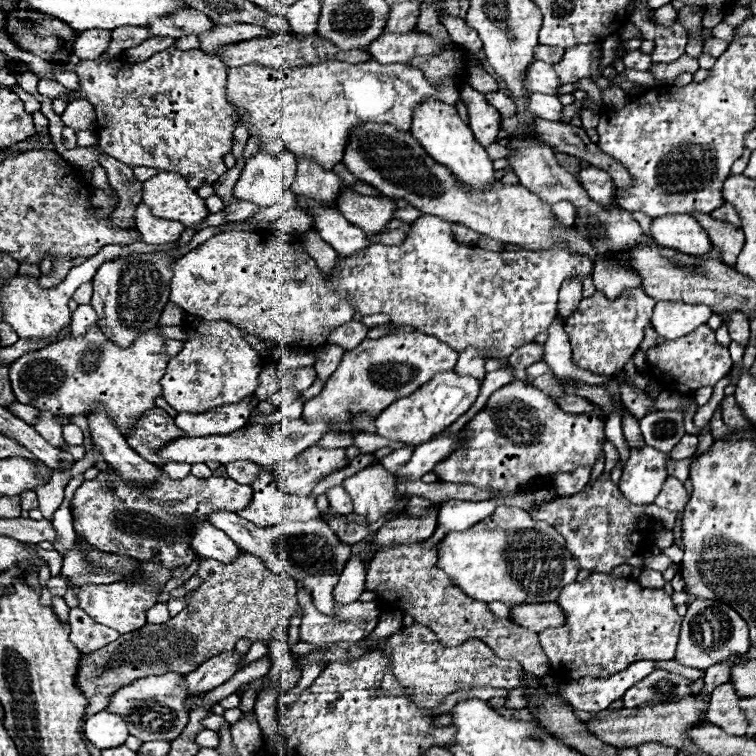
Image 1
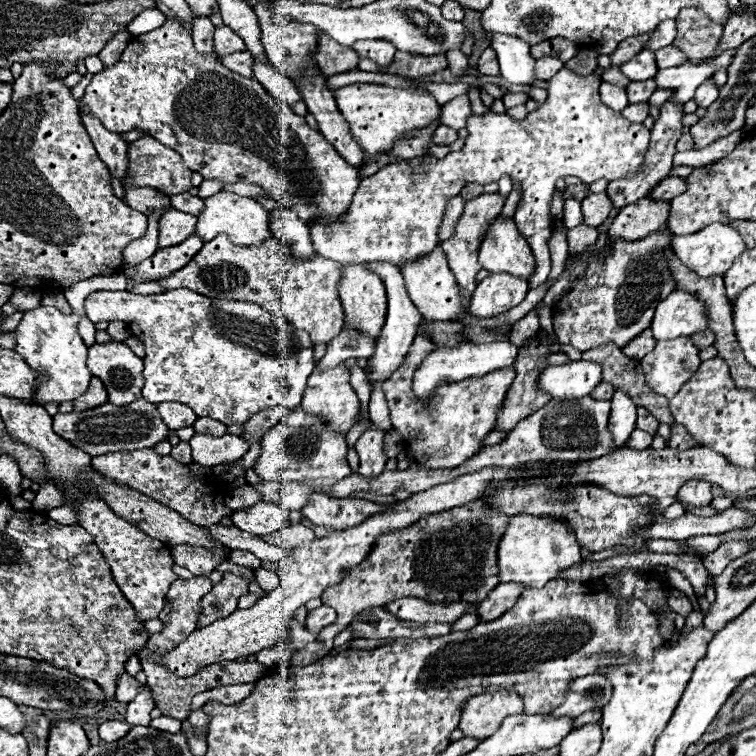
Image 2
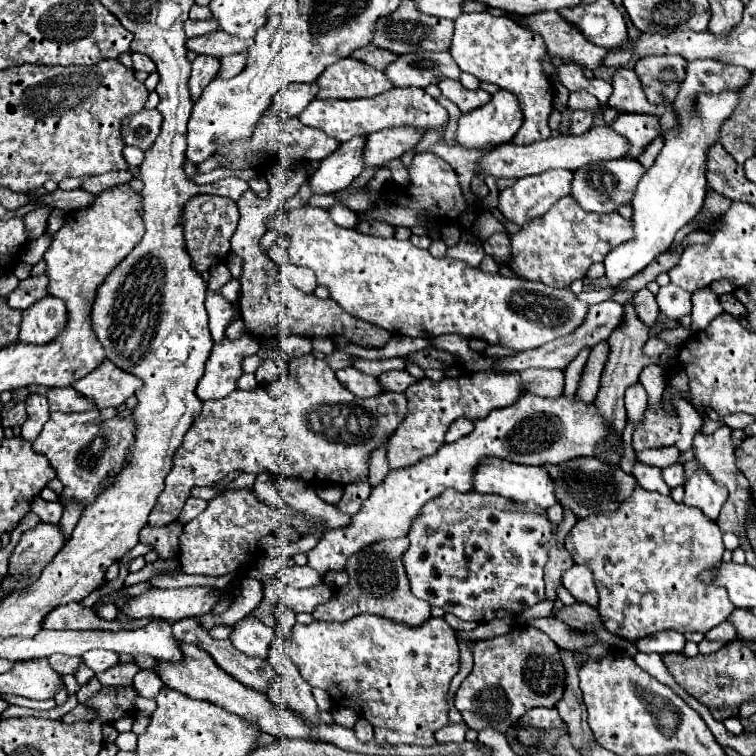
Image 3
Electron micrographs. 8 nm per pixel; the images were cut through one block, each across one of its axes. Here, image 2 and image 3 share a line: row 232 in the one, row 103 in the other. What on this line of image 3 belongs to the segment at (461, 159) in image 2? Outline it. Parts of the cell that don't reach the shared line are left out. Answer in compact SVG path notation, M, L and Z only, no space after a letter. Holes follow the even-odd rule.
M488 12L478 14L460 14L456 18L456 30L452 38L452 56L462 70L476 74L478 80L492 82L504 90L510 90L518 96L524 110L524 124L518 134L512 138L512 144L532 144L536 140L550 138L548 116L552 112L552 84L542 72L542 58L546 56L544 42L540 36L518 26L510 18L494 18ZM392 88L374 98L356 98L356 100L312 100L308 108L298 116L302 124L320 128L340 142L362 134L370 134L384 128L414 126L424 130L442 130L448 122L448 112L422 88Z

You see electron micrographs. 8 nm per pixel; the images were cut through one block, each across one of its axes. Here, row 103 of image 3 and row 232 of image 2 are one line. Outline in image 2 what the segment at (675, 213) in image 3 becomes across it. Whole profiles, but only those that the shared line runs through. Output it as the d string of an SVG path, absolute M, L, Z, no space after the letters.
M712 224L688 236L676 236L672 242L672 248L674 248L674 254L680 258L680 262L686 264L692 272L696 272L702 278L712 278L712 276L724 274L734 264L734 260L746 250L746 244L744 244L744 238L732 226Z

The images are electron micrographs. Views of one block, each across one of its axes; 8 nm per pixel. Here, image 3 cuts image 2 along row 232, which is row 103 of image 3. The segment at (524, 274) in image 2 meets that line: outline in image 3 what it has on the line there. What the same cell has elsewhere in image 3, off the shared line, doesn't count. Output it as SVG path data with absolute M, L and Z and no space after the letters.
M498 90L496 94L492 94L490 102L468 112L462 114L460 122L458 122L458 144L466 146L466 148L484 148L488 144L504 144L510 142L514 138L514 134L520 130L522 126L522 108L518 104L518 98L508 92L508 90Z

